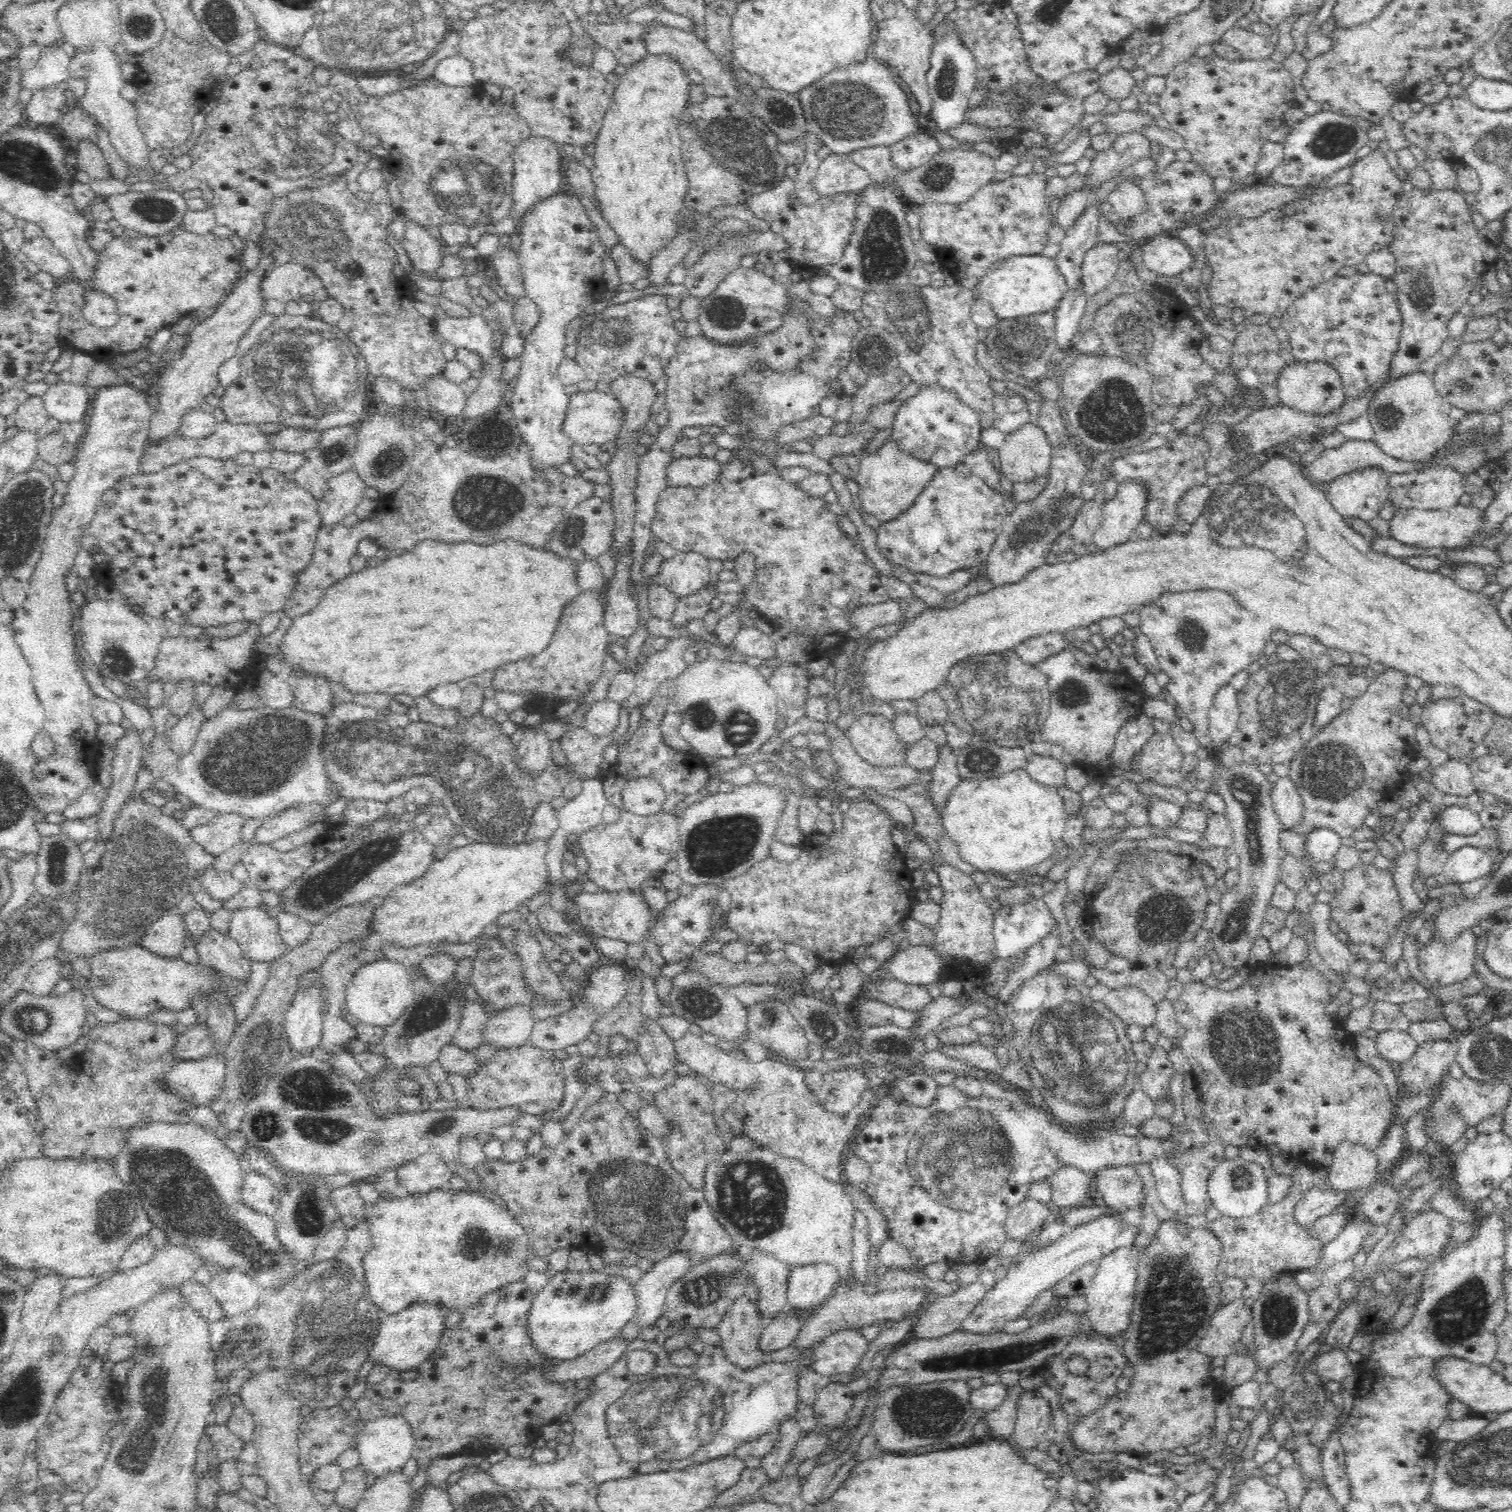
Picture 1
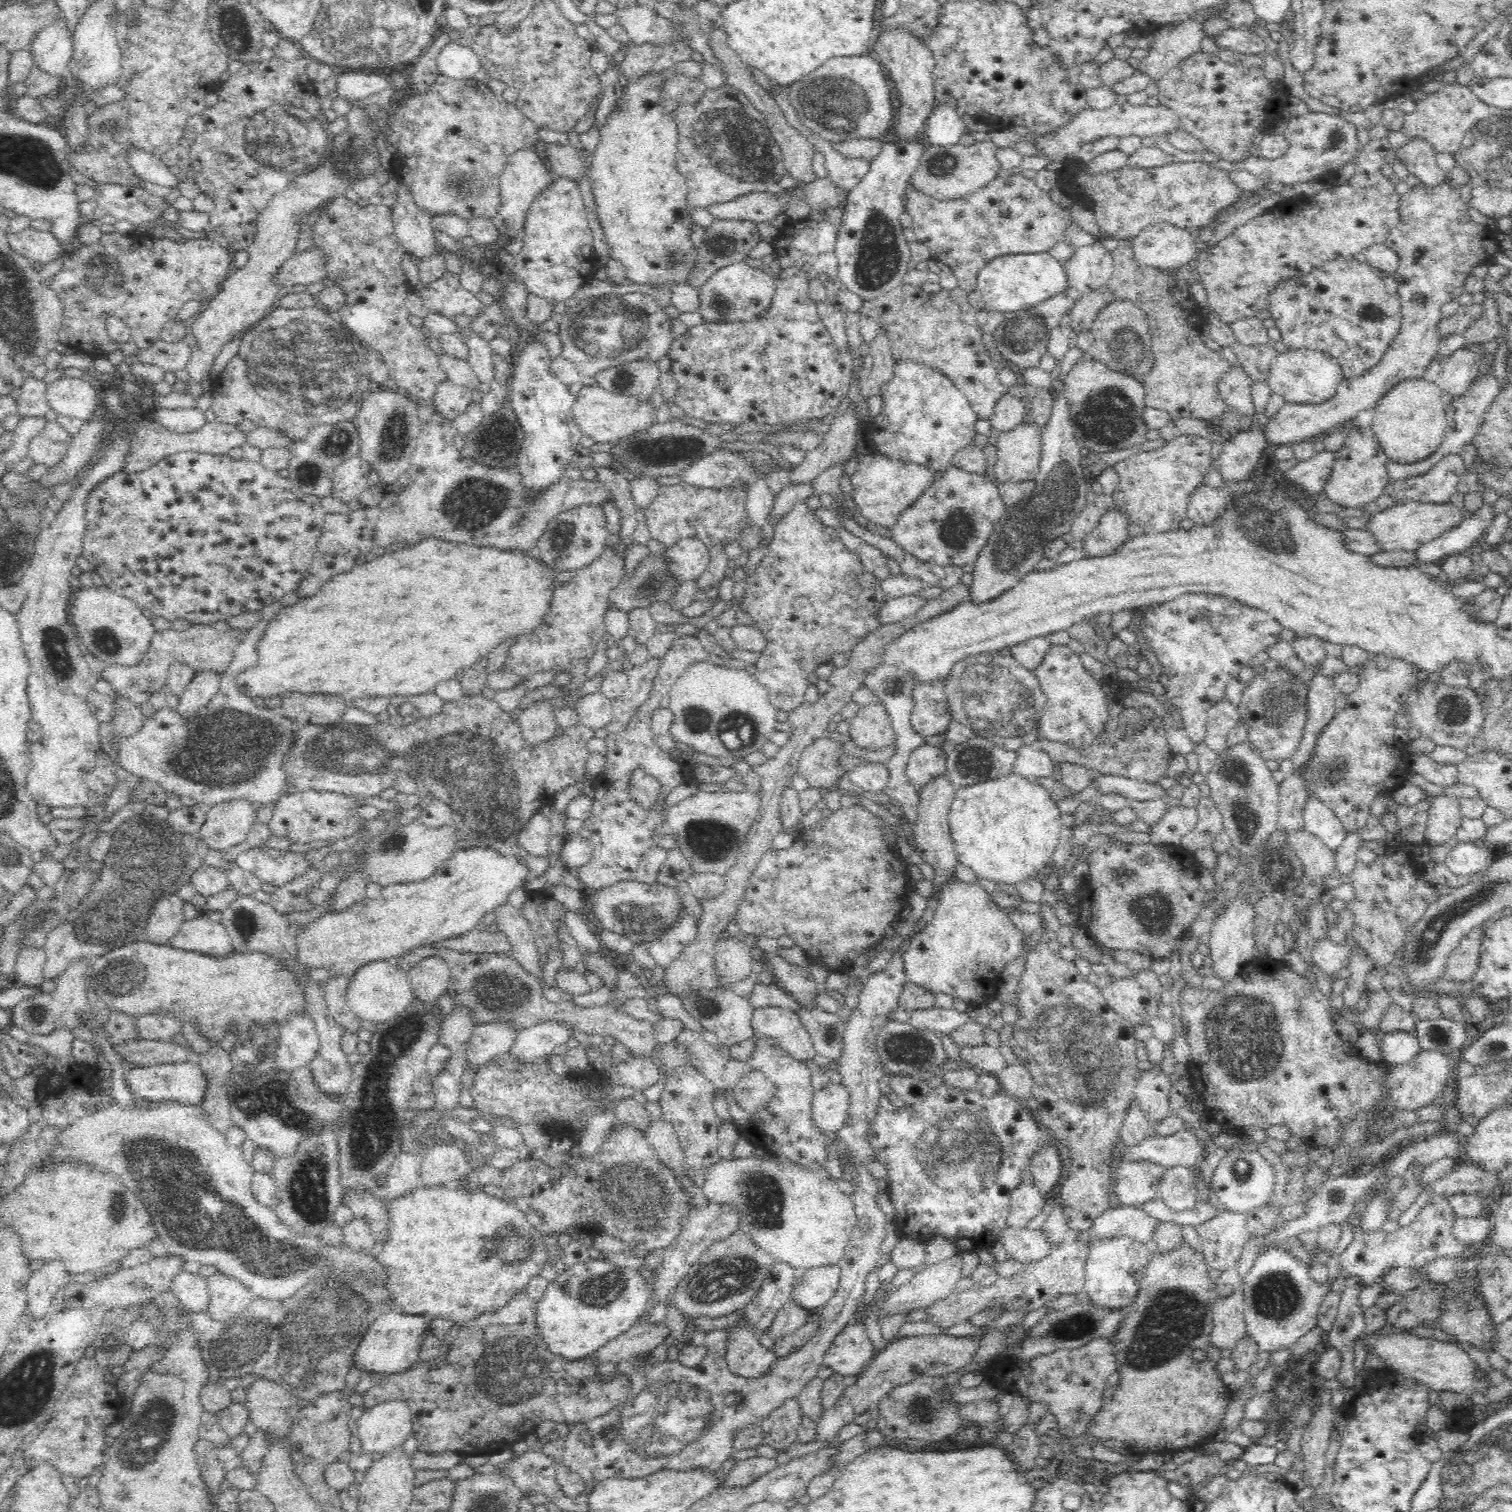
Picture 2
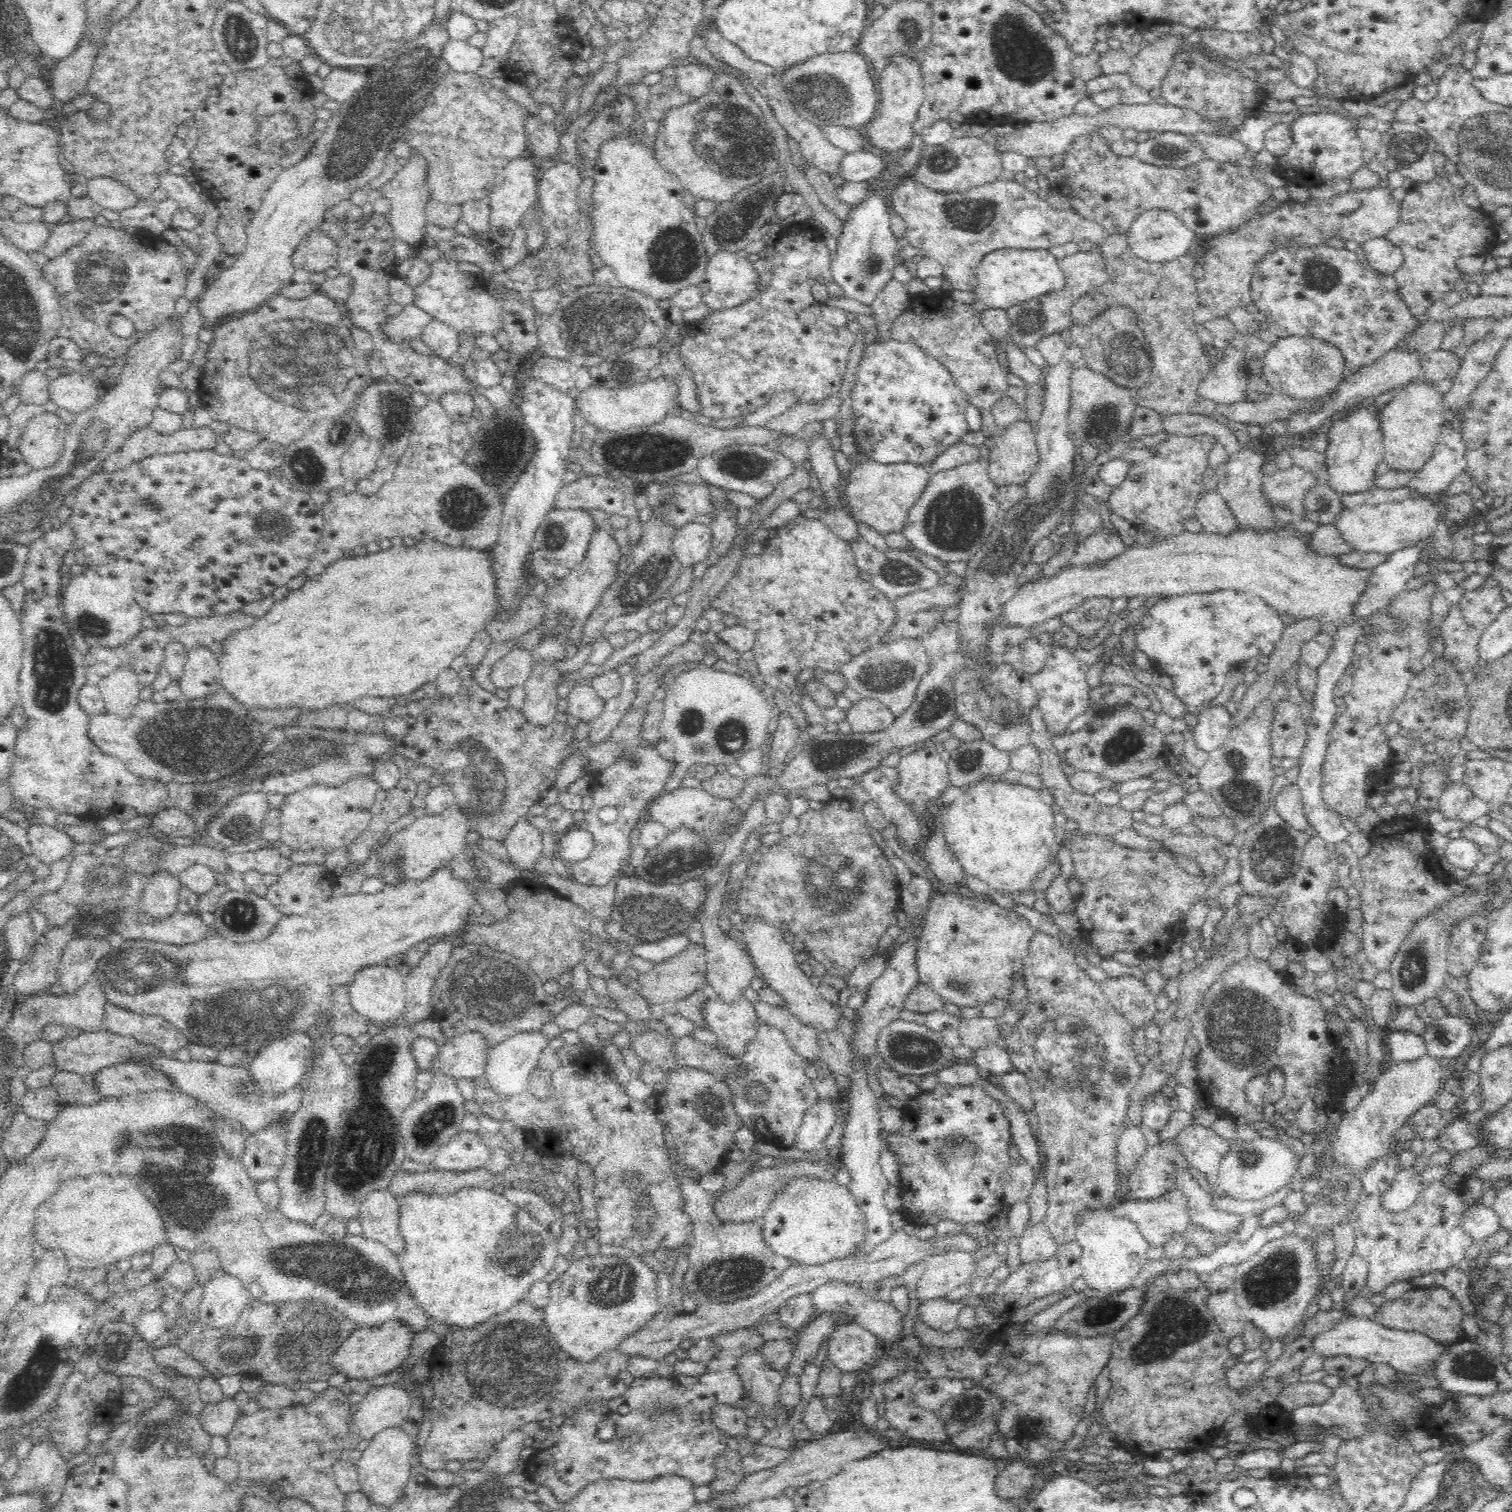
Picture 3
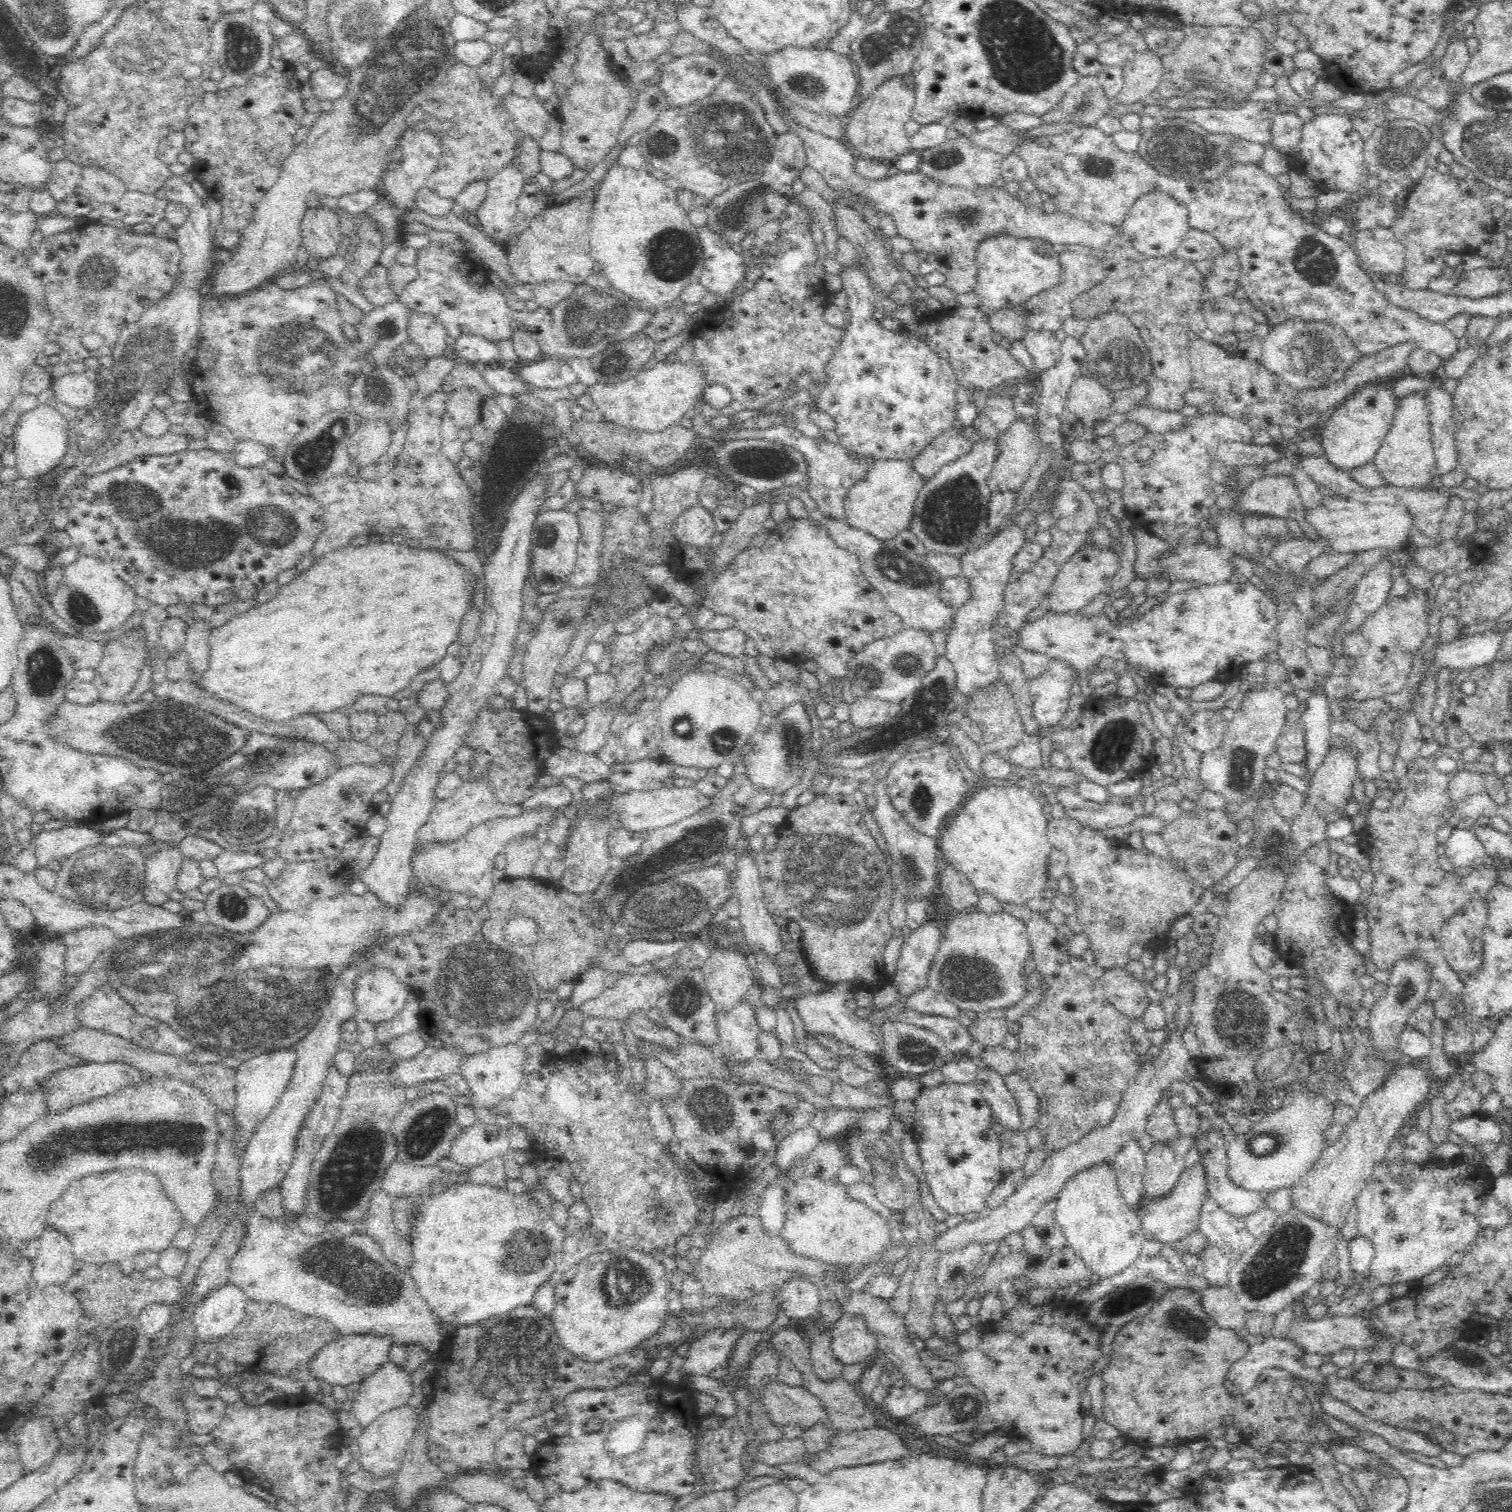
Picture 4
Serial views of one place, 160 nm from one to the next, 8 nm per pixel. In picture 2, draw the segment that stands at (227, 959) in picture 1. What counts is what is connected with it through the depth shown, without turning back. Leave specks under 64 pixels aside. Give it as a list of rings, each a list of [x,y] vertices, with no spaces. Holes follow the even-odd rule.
[[[203,913],[194,919],[184,920],[178,933],[169,938],[167,945],[218,957],[234,950],[224,925],[212,922]]]

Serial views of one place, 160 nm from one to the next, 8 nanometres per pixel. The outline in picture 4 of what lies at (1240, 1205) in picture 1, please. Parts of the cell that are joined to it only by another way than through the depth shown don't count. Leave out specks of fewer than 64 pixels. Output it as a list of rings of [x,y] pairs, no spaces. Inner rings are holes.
[[[1296,1077],[1292,1079],[1294,1079],[1294,1082],[1288,1082],[1288,1084],[1280,1088],[1279,1108],[1261,1110],[1256,1120],[1252,1118],[1252,1126],[1248,1132],[1235,1135],[1235,1139],[1226,1145],[1230,1165],[1229,1173],[1232,1180],[1240,1187],[1247,1188],[1248,1190],[1267,1191],[1292,1186],[1292,1184],[1296,1184],[1304,1175],[1307,1175],[1309,1173],[1308,1170],[1312,1170],[1314,1162],[1320,1160],[1320,1156],[1324,1152],[1324,1146],[1326,1146],[1326,1134],[1324,1132],[1334,1125],[1334,1122],[1336,1122],[1336,1112],[1344,1104],[1334,1099],[1333,1096],[1327,1098],[1321,1094],[1316,1094],[1314,1090],[1310,1090],[1306,1086],[1305,1079],[1297,1080]],[[1264,1132],[1277,1134],[1281,1140],[1280,1146],[1268,1154],[1258,1156],[1258,1154],[1254,1154],[1250,1150],[1250,1140],[1257,1134],[1264,1134]]]

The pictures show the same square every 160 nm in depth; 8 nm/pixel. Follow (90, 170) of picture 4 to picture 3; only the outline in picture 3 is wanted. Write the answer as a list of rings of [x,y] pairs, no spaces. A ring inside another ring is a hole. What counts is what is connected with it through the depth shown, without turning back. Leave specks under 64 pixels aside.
[[[92,176],[88,178],[86,194],[103,208],[109,208],[117,213],[122,208],[128,208],[138,200],[139,196],[132,192],[123,181],[111,176]]]

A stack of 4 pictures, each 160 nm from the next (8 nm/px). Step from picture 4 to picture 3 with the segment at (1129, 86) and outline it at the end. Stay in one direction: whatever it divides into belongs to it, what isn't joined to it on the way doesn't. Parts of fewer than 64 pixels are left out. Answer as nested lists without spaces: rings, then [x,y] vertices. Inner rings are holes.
[[[1164,35],[1162,40],[1140,47],[1140,52],[1133,58],[1132,67],[1127,70],[1130,86],[1138,86],[1149,93],[1158,92],[1181,44],[1184,43],[1180,37]]]

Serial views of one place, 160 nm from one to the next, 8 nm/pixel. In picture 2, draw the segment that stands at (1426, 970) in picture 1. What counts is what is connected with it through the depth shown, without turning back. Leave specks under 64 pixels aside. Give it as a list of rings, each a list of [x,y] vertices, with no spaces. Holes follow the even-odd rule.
[[[1474,926],[1466,934],[1460,945],[1450,954],[1446,966],[1446,981],[1470,981],[1479,966],[1482,938],[1486,934],[1486,926]]]

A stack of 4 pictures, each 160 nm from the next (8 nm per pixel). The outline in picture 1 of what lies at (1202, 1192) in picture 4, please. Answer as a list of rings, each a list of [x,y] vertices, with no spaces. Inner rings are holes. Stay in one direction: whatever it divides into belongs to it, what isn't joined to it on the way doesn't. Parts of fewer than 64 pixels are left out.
[[[1105,1211],[1100,1217],[1077,1226],[1056,1244],[1024,1256],[1018,1264],[1012,1264],[1005,1277],[988,1289],[986,1298],[976,1305],[966,1320],[963,1320],[961,1330],[986,1334],[992,1330],[1000,1331],[1006,1322],[1019,1318],[1041,1292],[1052,1288],[1060,1278],[1068,1276],[1074,1268],[1086,1262],[1098,1261],[1102,1255],[1112,1252],[1115,1248],[1134,1245],[1139,1234],[1138,1230],[1141,1230],[1140,1224],[1133,1223],[1130,1226],[1128,1222],[1124,1222],[1122,1213],[1113,1211]]]

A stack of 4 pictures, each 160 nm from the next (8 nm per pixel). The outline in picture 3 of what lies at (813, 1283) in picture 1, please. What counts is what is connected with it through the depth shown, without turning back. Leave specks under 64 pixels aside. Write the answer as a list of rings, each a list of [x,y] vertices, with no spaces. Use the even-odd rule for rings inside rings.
[[[829,1282],[819,1286],[813,1292],[815,1310],[818,1314],[834,1314],[837,1316],[854,1316],[856,1324],[876,1335],[877,1340],[885,1342],[885,1349],[902,1338],[904,1330],[904,1314],[898,1311],[889,1300],[876,1300],[871,1297],[867,1286],[848,1283]]]

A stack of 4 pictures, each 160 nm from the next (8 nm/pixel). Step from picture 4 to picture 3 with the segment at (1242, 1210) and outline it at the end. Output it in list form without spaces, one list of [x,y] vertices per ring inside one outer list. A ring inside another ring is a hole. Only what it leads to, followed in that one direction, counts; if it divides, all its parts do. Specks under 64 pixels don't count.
[[[1192,1124],[1174,1140],[1182,1147],[1183,1155],[1187,1157],[1190,1166],[1198,1168],[1205,1175],[1215,1198],[1229,1195],[1220,1184],[1219,1166],[1233,1139],[1222,1138],[1211,1127]]]

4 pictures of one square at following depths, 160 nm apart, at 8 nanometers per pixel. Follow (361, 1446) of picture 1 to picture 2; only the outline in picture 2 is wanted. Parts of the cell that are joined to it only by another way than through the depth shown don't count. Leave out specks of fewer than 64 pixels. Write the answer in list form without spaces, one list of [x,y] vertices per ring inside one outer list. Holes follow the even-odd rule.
[[[398,1396],[389,1397],[388,1400],[380,1400],[378,1404],[363,1407],[363,1414],[358,1418],[358,1437],[362,1443],[364,1453],[379,1455],[385,1450],[392,1449],[394,1445],[402,1445],[407,1437],[414,1433],[413,1416],[409,1404]]]

